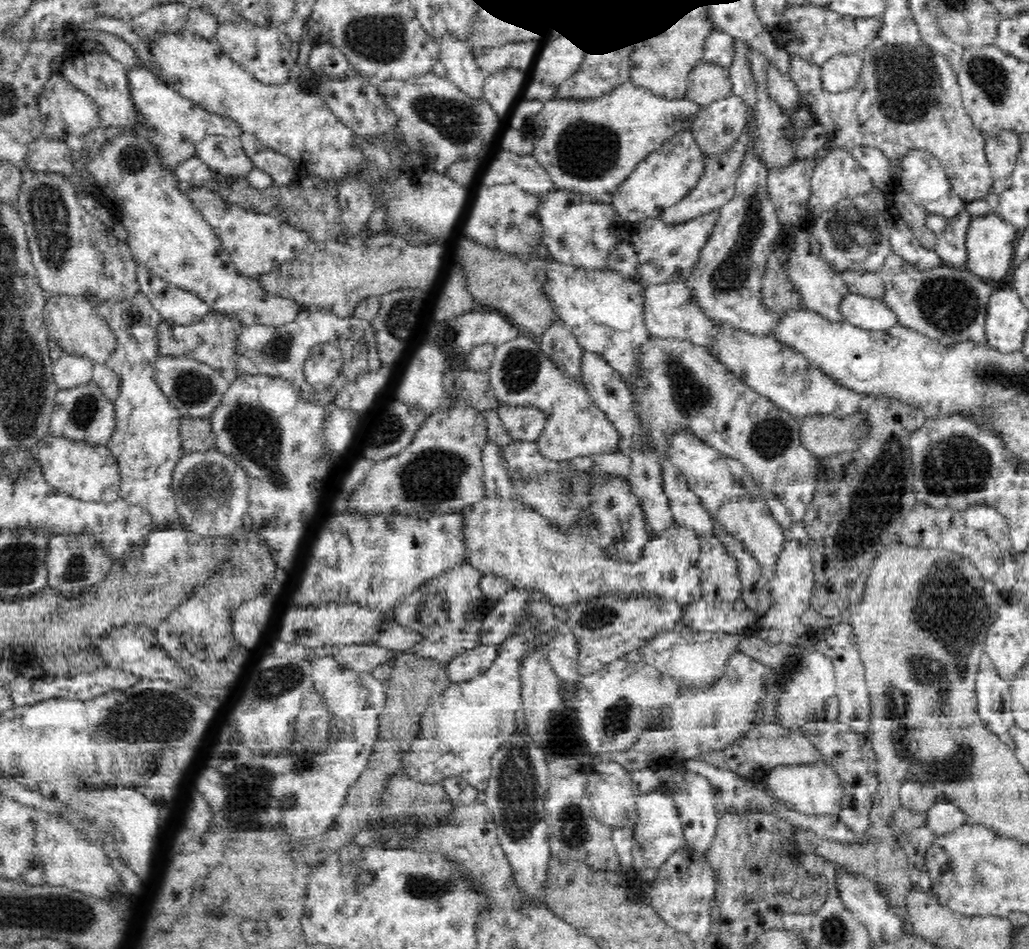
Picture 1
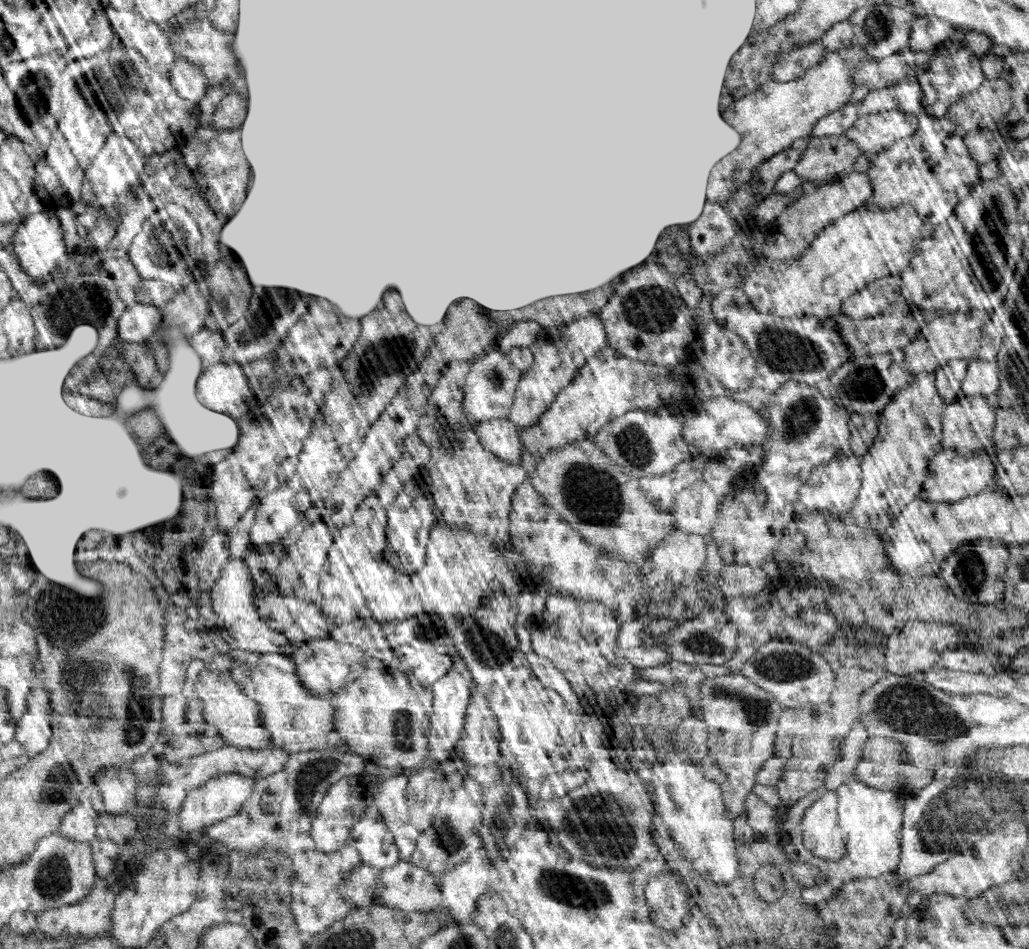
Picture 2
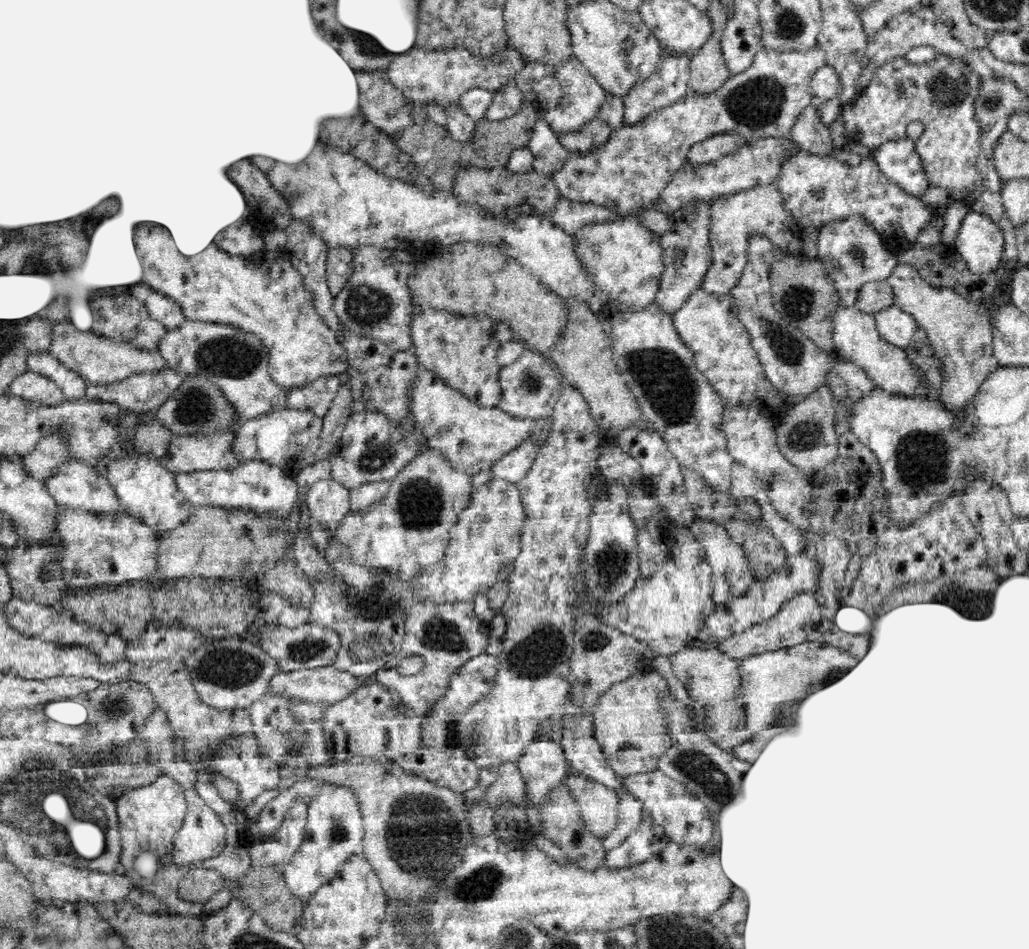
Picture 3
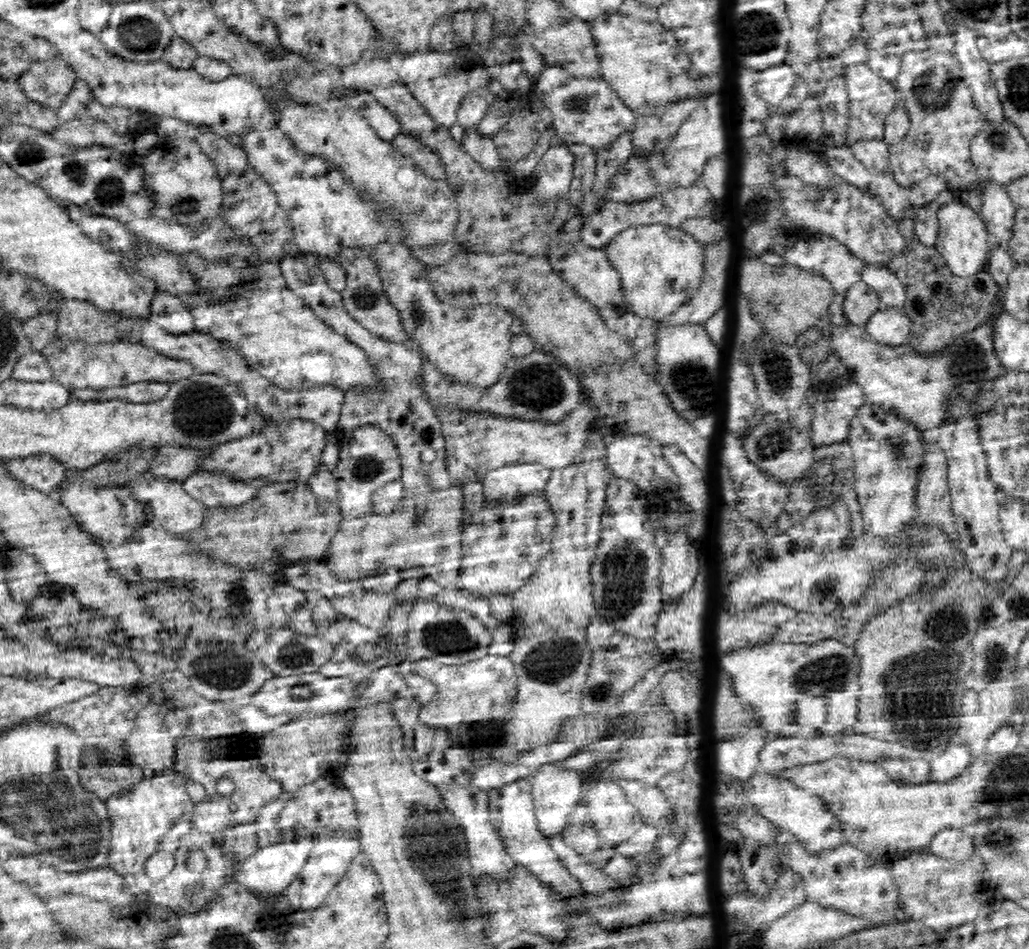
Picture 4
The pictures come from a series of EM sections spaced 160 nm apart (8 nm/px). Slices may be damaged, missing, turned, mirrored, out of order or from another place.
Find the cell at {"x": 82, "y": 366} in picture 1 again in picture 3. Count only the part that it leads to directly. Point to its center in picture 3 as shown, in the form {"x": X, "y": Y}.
{"x": 33, "y": 386}

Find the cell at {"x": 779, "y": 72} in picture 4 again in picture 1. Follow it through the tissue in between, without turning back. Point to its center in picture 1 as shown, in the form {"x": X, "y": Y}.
{"x": 842, "y": 72}

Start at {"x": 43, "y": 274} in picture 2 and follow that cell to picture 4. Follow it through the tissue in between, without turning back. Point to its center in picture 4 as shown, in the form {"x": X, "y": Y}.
{"x": 963, "y": 243}

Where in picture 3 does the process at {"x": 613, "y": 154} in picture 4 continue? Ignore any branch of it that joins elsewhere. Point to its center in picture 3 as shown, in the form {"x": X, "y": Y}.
{"x": 595, "y": 133}

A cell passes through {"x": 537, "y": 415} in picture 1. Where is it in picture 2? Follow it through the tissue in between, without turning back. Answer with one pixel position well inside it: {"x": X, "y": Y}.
{"x": 500, "y": 437}

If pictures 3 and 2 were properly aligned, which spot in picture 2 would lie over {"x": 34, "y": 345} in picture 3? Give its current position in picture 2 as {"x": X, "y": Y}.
{"x": 994, "y": 345}

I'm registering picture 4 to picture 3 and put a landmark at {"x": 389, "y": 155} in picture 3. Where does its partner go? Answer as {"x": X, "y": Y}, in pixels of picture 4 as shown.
{"x": 399, "y": 155}

